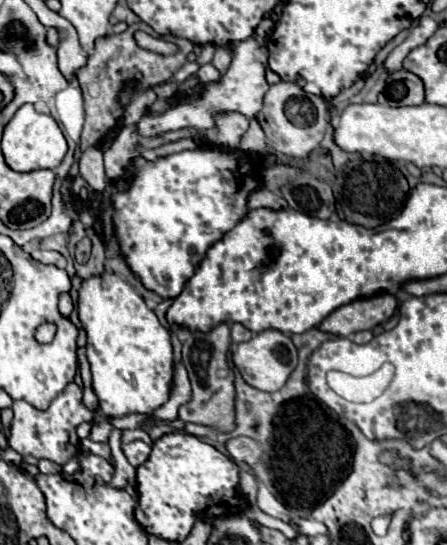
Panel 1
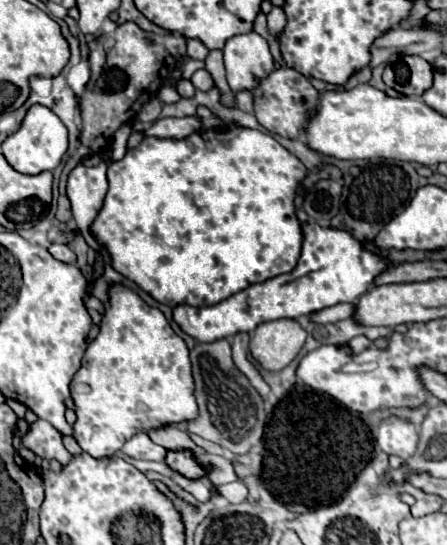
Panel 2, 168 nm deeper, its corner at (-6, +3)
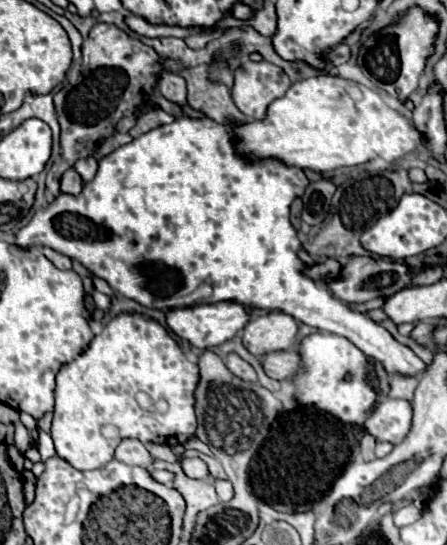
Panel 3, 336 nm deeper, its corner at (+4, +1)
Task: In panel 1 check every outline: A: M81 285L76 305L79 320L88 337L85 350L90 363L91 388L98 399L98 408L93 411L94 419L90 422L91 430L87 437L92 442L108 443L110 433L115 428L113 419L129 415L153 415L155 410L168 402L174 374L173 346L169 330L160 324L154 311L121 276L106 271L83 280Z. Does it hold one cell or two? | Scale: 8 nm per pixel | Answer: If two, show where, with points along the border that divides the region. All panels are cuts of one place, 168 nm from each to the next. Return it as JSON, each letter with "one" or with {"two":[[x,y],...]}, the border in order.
{"A":"one"}

